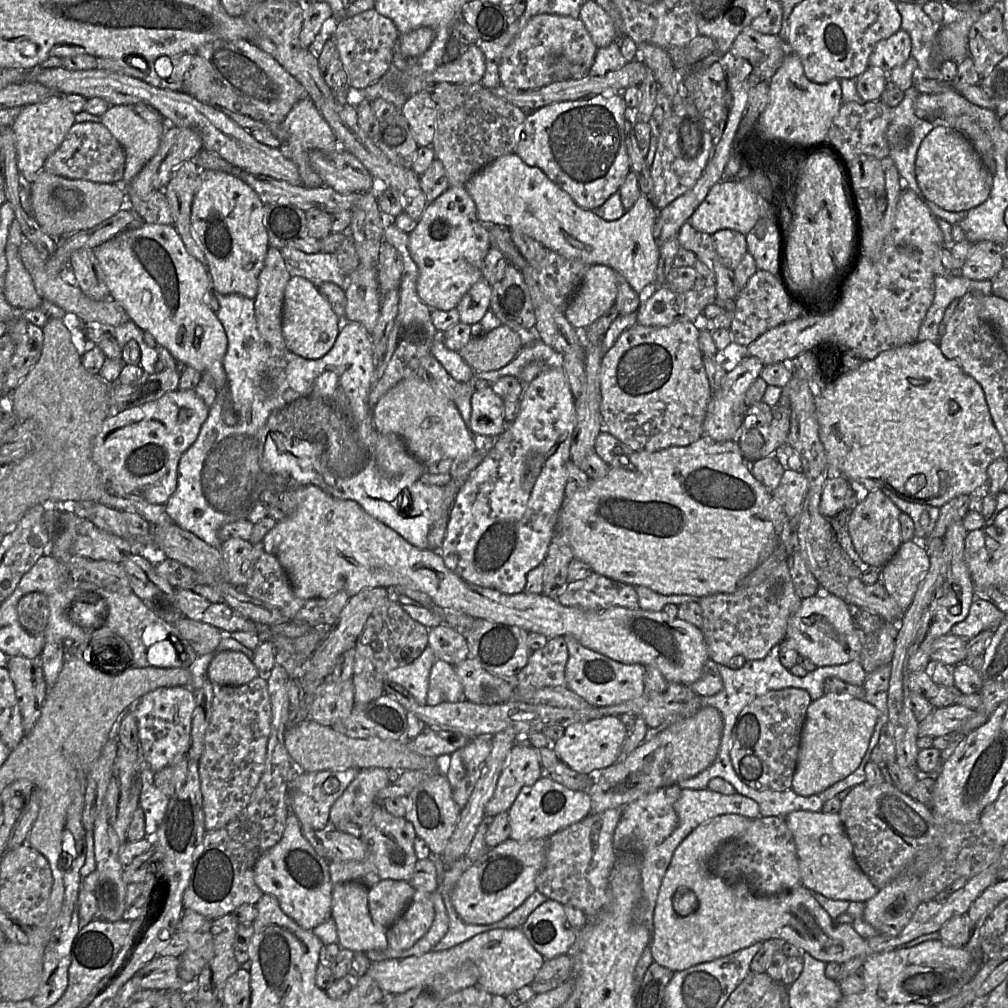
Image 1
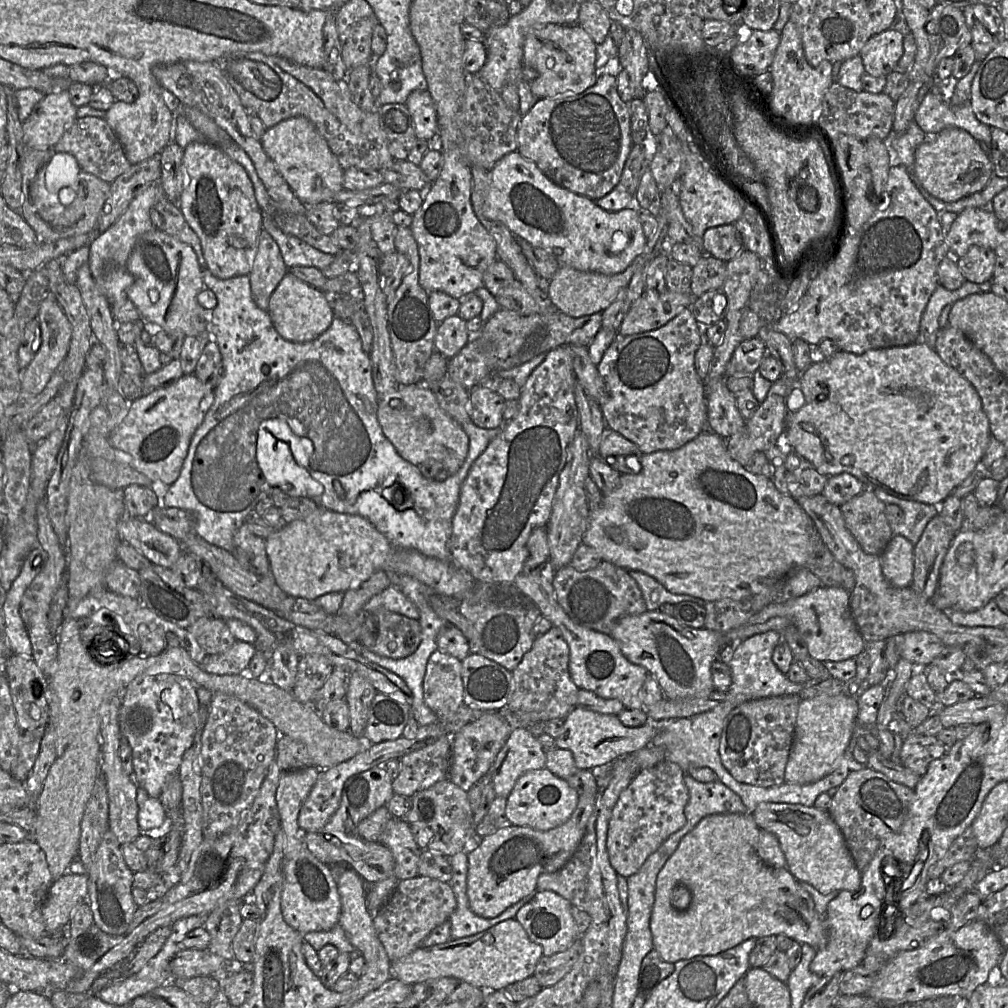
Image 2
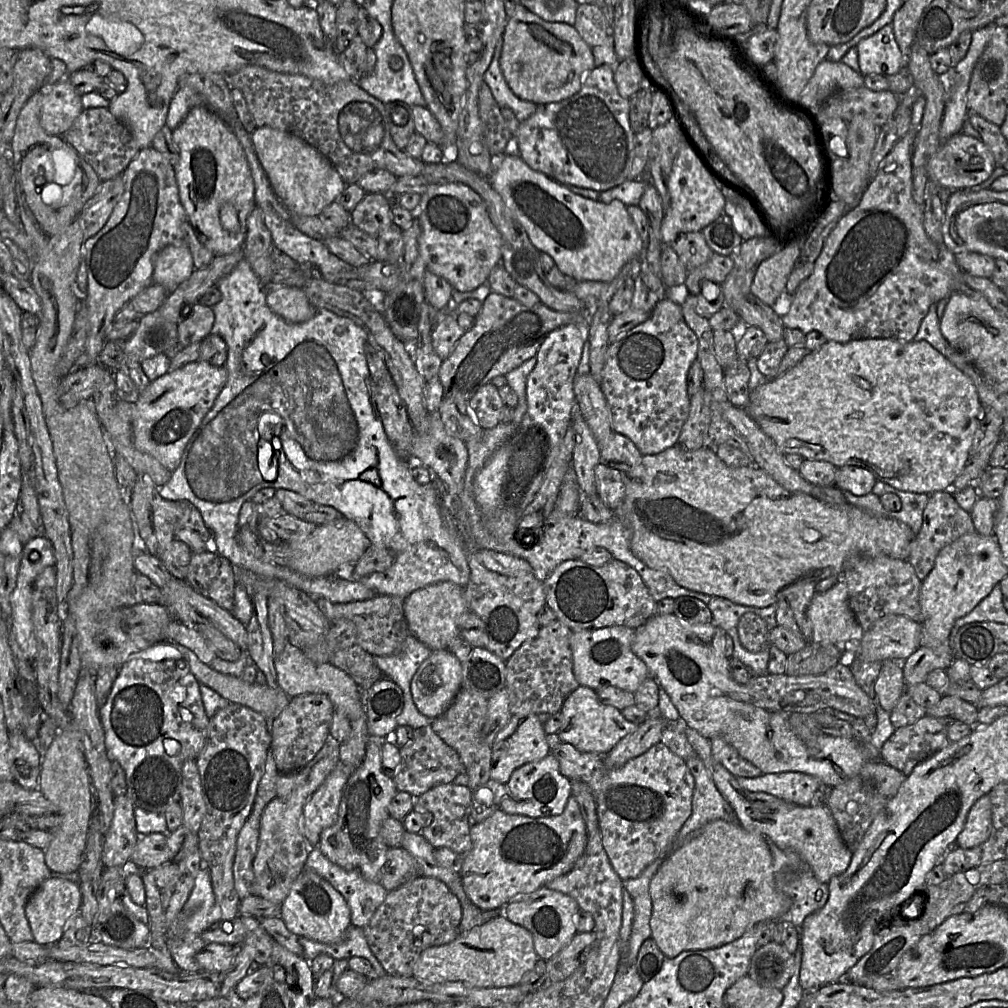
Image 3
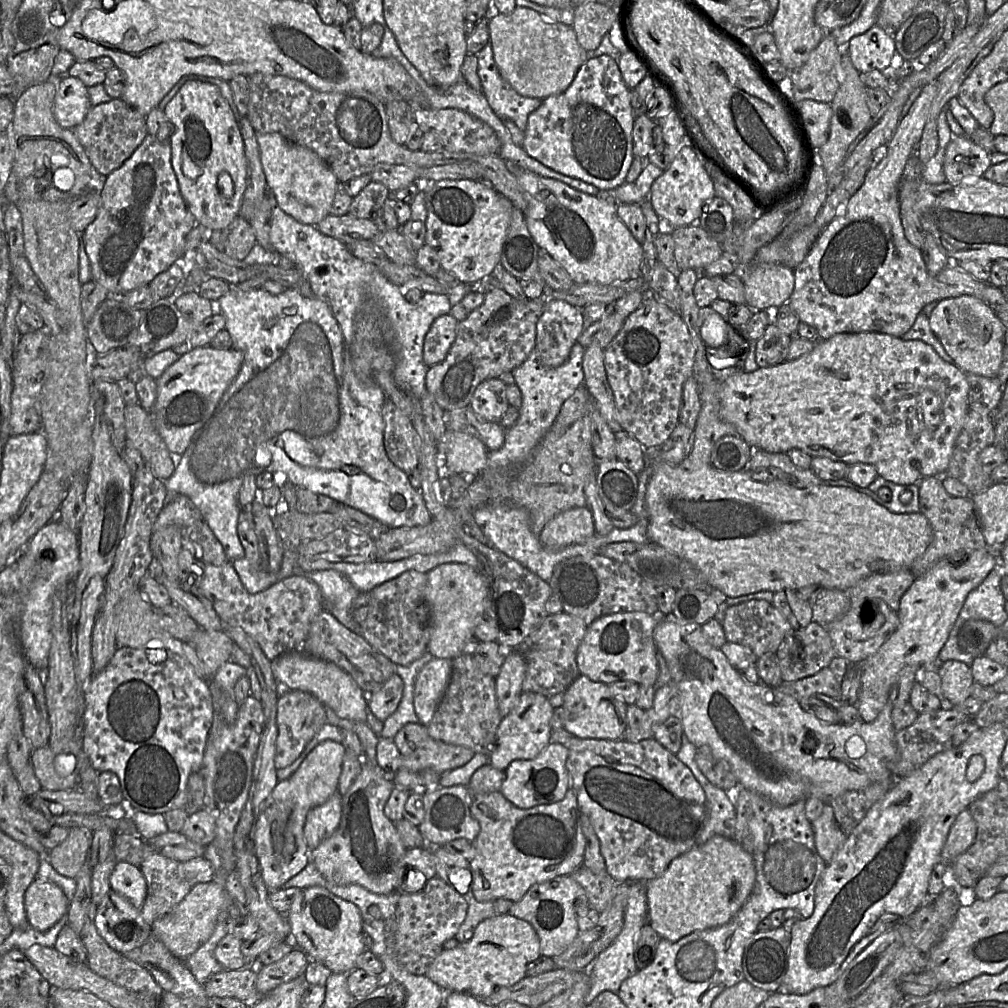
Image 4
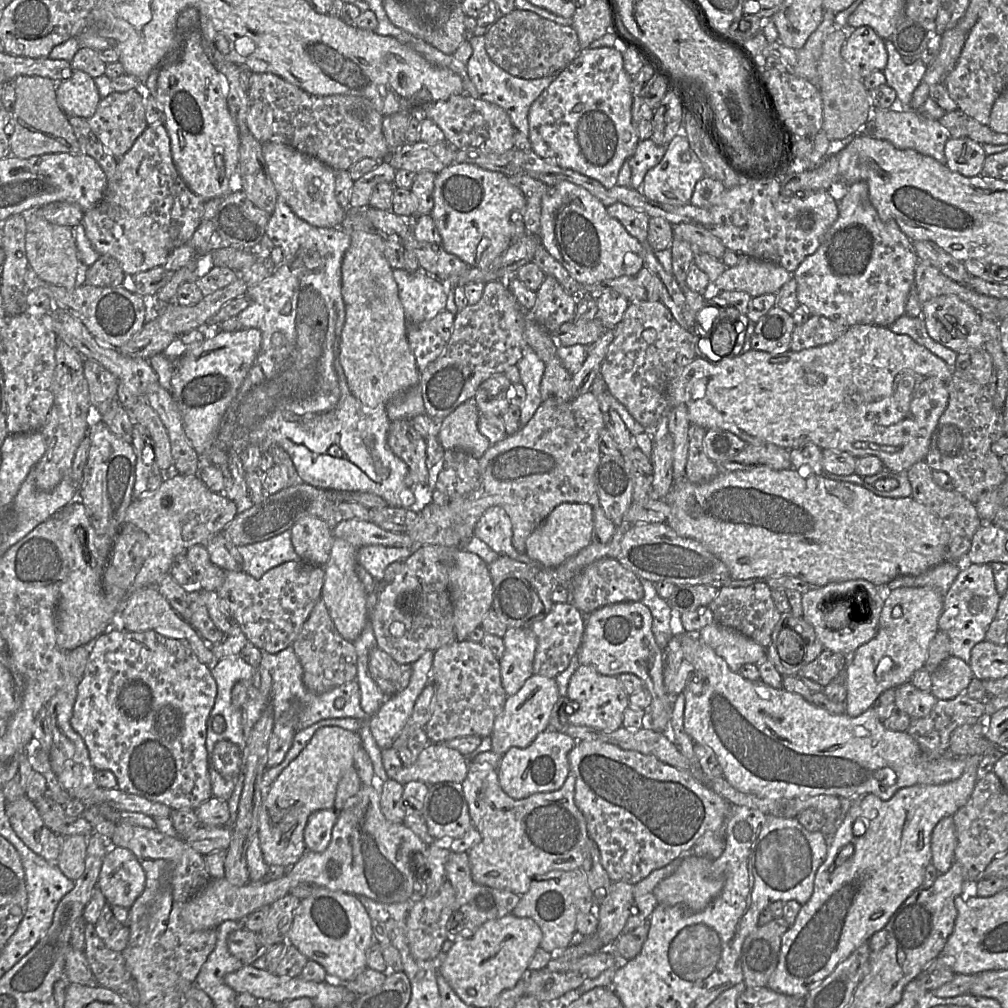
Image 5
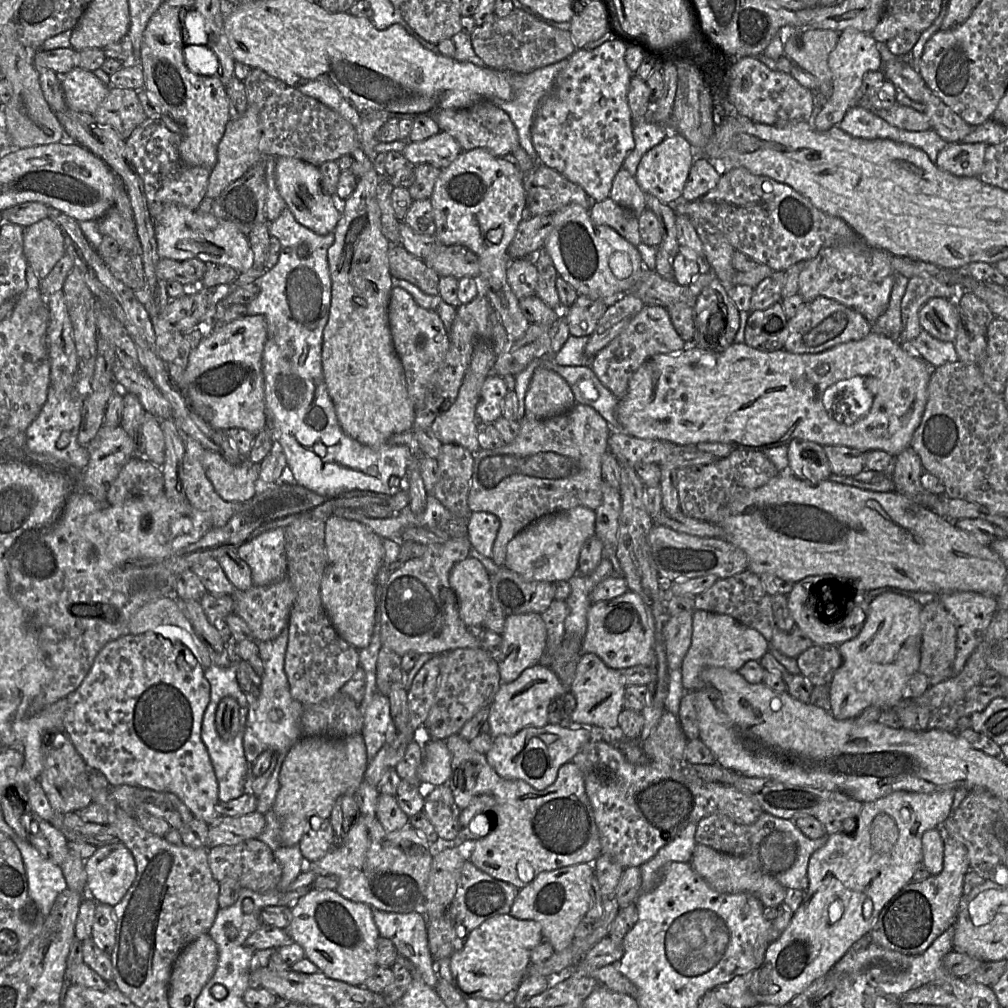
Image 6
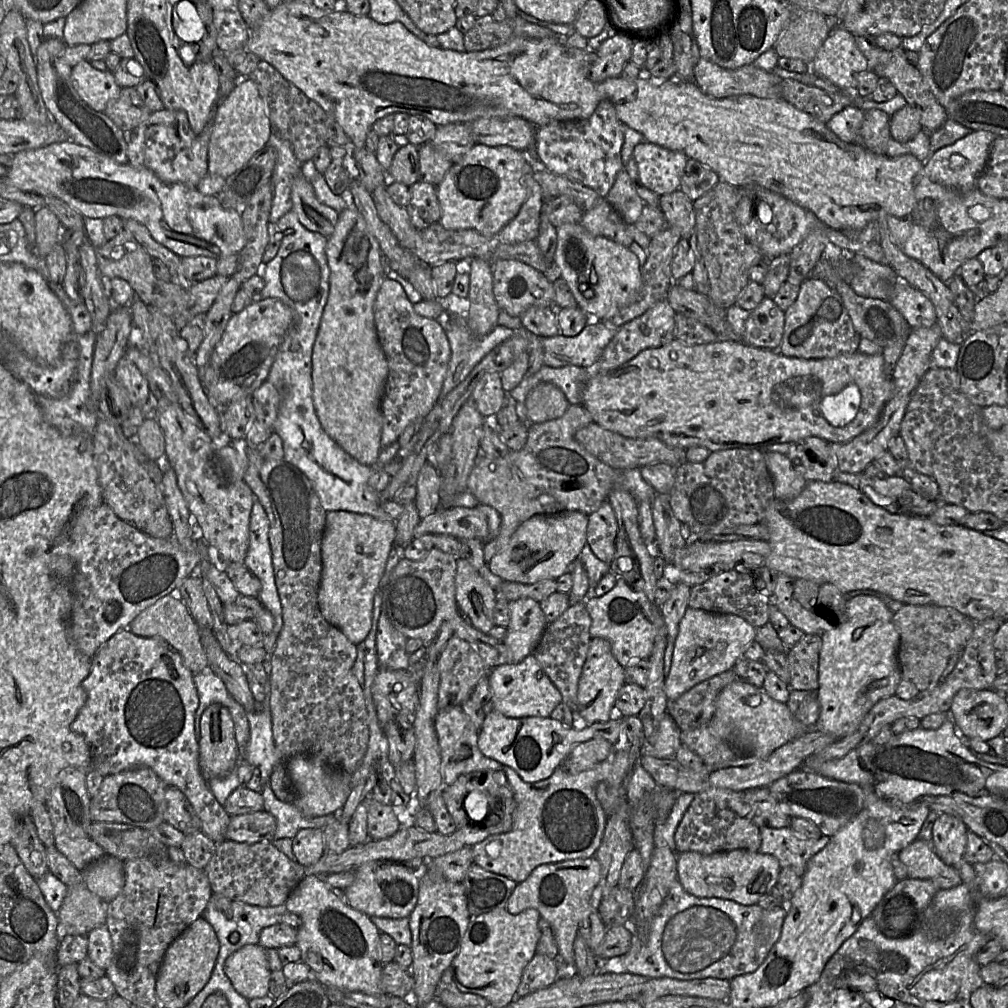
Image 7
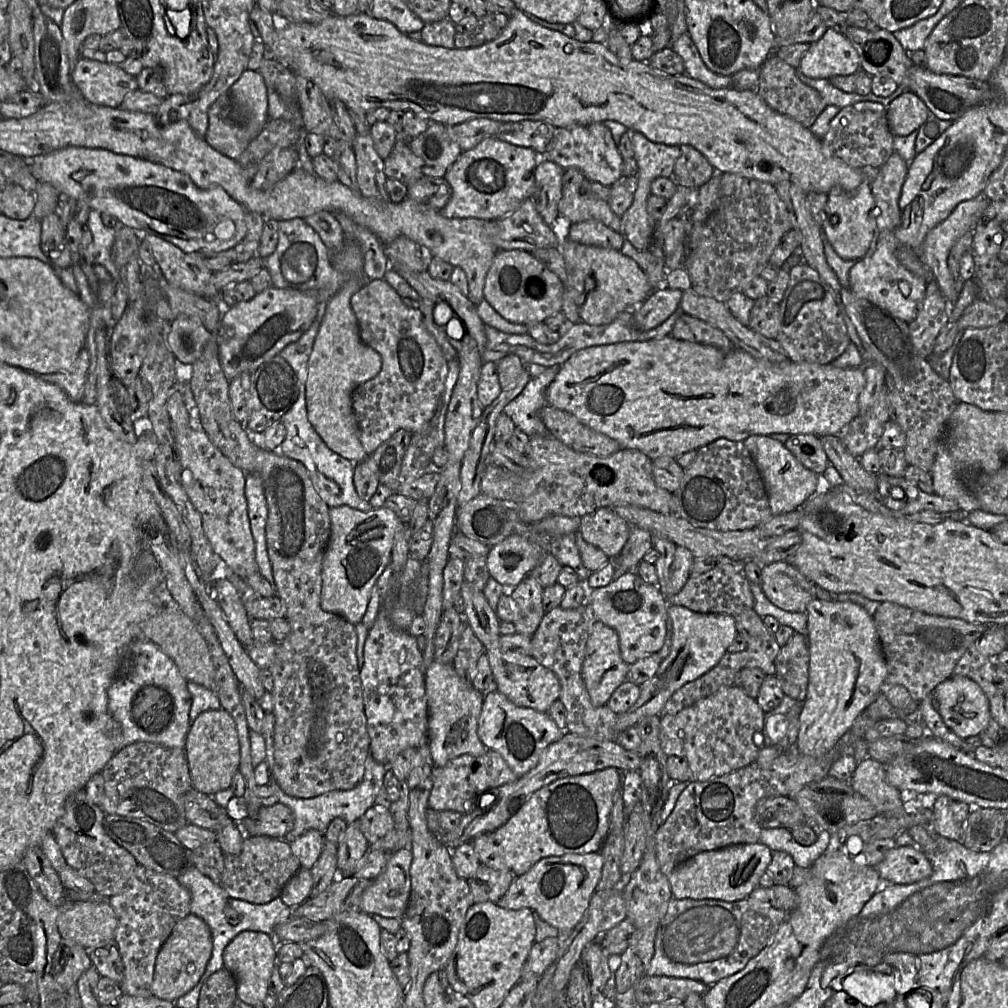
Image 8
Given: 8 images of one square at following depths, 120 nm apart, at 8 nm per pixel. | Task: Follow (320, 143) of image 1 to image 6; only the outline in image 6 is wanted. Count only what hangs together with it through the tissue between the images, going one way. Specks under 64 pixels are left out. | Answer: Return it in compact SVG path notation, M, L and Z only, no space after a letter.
M277 157L275 174L278 191L297 222L319 235L334 231L342 207L336 207L331 195L325 192L318 167L296 158Z

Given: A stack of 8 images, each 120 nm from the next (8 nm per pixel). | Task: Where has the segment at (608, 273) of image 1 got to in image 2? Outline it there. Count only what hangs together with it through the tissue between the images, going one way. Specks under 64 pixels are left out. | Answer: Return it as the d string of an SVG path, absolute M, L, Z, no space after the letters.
M641 253L623 272L615 275L582 272L561 266L548 283L549 298L559 311L573 318L601 313L616 299L619 292L627 287L633 274L647 262L648 254Z

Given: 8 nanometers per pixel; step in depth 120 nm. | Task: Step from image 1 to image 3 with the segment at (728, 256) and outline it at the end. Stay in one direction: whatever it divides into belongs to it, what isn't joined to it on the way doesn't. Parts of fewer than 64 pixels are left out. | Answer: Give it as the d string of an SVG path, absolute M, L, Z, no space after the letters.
M724 212L701 232L711 250L720 255L730 256L743 241L735 230L732 219Z

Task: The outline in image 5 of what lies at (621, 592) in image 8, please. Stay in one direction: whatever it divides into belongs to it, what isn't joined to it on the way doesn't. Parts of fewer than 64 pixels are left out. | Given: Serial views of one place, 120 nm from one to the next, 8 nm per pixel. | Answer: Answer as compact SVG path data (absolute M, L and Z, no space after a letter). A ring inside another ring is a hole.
M623 602L601 607L586 616L582 644L577 653L580 665L593 667L606 676L634 674L649 690L652 702L646 715L646 725L656 732L668 733L674 706L674 697L662 683L665 653L658 647L652 632L653 618L642 602ZM635 616L641 618L641 627L634 624Z

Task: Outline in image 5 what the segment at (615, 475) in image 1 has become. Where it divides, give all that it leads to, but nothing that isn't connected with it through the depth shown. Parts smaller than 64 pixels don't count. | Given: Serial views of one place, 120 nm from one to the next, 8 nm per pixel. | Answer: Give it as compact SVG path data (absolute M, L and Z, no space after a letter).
M766 466L755 467L745 471L719 472L713 480L704 484L692 483L686 478L677 479L674 481L666 498L662 500L665 500L671 509L671 515L666 524L680 537L699 542L720 559L729 569L733 580L766 582L772 578L794 577L811 586L818 587L829 583L865 580L877 587L884 587L899 576L919 575L945 562L946 548L949 541L948 532L940 519L912 497L889 498L877 496L855 484L828 480L822 476L815 475L810 471L809 467L801 467L799 472L792 468L777 471Z

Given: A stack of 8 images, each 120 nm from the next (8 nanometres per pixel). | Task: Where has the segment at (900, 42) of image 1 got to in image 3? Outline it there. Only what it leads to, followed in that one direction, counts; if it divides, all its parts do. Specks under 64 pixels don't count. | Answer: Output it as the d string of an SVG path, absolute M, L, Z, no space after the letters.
M891 24L862 39L856 45L860 74L890 76L902 67L903 55Z

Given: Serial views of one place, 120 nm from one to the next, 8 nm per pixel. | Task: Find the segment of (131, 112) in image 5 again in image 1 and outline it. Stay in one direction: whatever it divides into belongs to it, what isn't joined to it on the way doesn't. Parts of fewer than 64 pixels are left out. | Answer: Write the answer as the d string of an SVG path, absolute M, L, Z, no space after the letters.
M75 122L58 149L47 159L45 170L68 179L122 185L125 170L122 145L101 122Z

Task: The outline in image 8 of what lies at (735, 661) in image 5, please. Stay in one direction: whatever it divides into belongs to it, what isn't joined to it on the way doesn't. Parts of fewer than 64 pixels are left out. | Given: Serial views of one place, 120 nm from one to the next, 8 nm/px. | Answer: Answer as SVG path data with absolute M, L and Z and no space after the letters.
M670 605L668 615L673 629L669 655L661 661L653 678L639 686L640 695L636 703L626 712L617 714L614 726L617 734L635 726L643 717L660 715L665 703L678 689L700 678L719 663L738 634L734 617L728 614L705 614L683 606Z

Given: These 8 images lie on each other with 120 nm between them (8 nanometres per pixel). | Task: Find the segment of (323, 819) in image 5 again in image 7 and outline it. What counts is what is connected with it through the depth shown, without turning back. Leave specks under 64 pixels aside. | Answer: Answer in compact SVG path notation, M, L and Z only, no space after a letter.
M303 828L292 839L296 861L304 867L316 864L325 854L323 829Z

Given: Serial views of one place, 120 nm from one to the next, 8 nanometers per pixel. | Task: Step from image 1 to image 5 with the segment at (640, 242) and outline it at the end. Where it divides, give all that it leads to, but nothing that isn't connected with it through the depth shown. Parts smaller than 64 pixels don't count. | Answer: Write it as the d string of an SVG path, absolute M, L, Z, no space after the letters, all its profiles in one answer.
M568 181L549 186L542 197L540 243L580 285L592 285L637 274L644 267L645 247L625 227L607 213L607 207L586 189Z

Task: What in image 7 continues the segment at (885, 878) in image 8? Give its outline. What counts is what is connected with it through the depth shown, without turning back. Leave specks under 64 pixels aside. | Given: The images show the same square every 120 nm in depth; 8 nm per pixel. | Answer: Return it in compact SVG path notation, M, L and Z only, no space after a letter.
M917 839L898 853L898 858L905 864L908 877L912 879L931 880L940 889L950 889L962 883L959 872L946 865L935 853L931 842Z

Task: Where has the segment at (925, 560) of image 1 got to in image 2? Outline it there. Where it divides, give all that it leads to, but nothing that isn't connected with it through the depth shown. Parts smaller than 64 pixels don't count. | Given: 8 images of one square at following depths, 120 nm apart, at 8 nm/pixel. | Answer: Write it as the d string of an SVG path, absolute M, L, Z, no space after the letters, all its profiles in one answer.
M895 534L881 555L882 571L888 582L897 587L909 587L913 581L914 544Z

